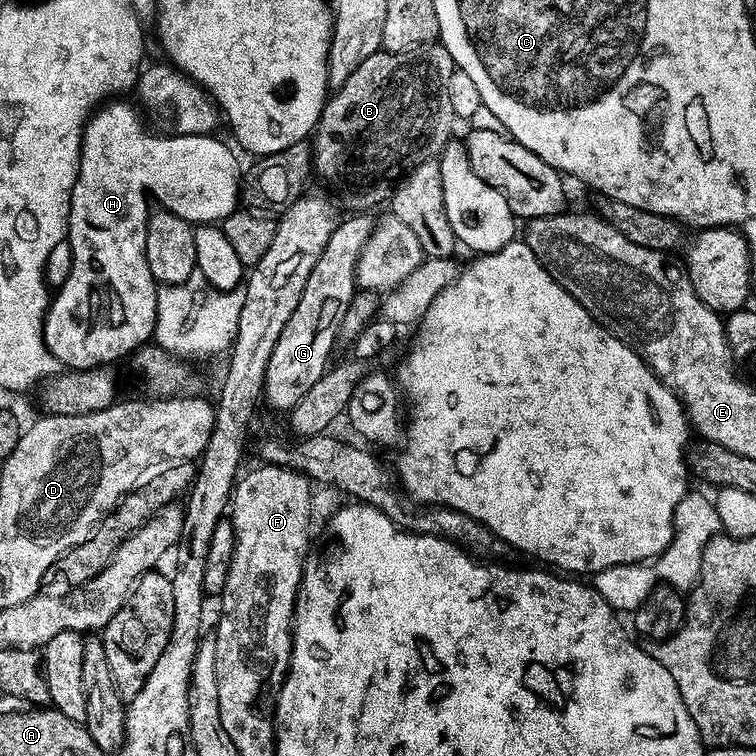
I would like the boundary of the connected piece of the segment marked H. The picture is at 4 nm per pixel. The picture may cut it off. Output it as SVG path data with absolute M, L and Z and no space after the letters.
M116 98L96 108L89 117L88 123L84 127L84 136L81 138L80 167L74 182L71 212L68 215L68 235L66 237L73 252L73 266L65 284L55 289L48 306L48 315L44 317L44 341L46 346L52 351L52 356L68 370L87 370L111 365L113 363L111 360L116 360L119 356L131 357L136 349L144 347L153 339L158 285L155 278L150 274L150 266L146 262L146 234L148 233L148 218L150 215L148 192L153 192L160 200L180 200L181 206L179 205L179 207L181 209L212 208L212 216L216 219L216 222L223 222L230 213L237 211L239 205L236 203L240 200L240 164L236 161L235 154L222 141L215 140L217 137L212 134L206 136L159 134L160 136L155 136L144 125L145 117L135 107L132 109L124 100L126 99Z

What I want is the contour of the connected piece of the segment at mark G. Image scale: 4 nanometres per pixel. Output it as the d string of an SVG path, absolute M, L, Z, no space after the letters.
M352 214L349 217L349 220L341 219L334 234L330 234L330 242L326 242L322 258L318 258L314 270L310 270L302 298L298 298L298 306L294 306L290 322L282 326L274 354L270 354L263 399L268 400L269 406L277 408L281 414L287 414L294 406L298 406L306 390L310 390L310 386L314 386L314 382L318 382L318 378L322 378L328 371L328 359L332 356L332 348L337 347L336 339L342 326L342 317L346 315L346 306L350 306L350 298L354 298L358 291L356 263L371 236L374 220L368 214Z

